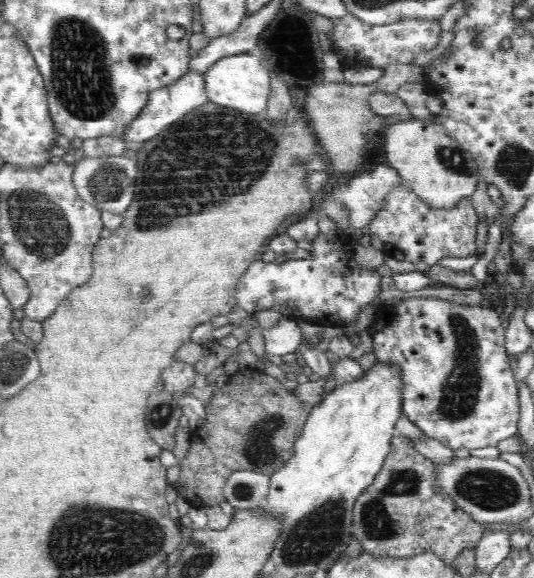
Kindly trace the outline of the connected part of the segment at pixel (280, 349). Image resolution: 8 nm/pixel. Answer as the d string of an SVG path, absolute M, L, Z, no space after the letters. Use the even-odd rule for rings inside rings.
M282 316L273 328L261 329L261 333L264 341L263 354L285 356L285 354L300 352L306 344L293 316Z

